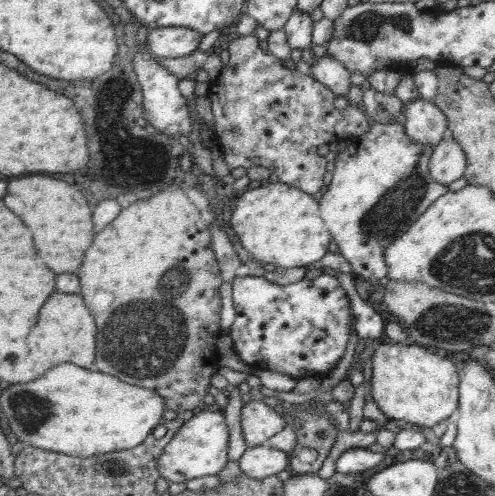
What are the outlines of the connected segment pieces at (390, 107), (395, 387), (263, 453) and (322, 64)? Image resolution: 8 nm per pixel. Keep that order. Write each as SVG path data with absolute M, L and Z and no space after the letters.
M373 88L363 92L361 101L362 111L371 123L380 124L396 123L403 105L396 95L378 92Z
M380 343L371 357L372 378L367 384L368 392L372 399L381 408L381 411L390 419L405 420L409 426L431 428L439 422L448 422L455 418L459 403L460 376L456 366L446 357L436 355L435 350L417 345L405 345L402 343Z
M258 445L247 448L237 463L246 476L261 479L282 470L289 470L289 453L266 445Z
M309 56L312 76L327 86L334 94L346 95L351 87L351 73L334 56L316 58Z

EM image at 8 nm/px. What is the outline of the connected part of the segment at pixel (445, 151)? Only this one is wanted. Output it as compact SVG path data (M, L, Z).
M447 134L434 146L430 158L430 177L436 180L436 183L450 185L464 176L466 164L466 155L462 147Z

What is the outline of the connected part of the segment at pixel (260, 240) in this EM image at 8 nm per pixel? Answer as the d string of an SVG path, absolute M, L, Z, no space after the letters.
M282 182L242 194L230 226L252 258L282 268L296 268L320 260L332 240L320 217L318 202L310 194Z

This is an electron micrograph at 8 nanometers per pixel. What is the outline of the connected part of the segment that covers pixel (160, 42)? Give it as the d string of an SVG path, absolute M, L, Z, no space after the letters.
M168 26L148 29L147 47L156 57L180 58L196 51L202 38L193 28Z

